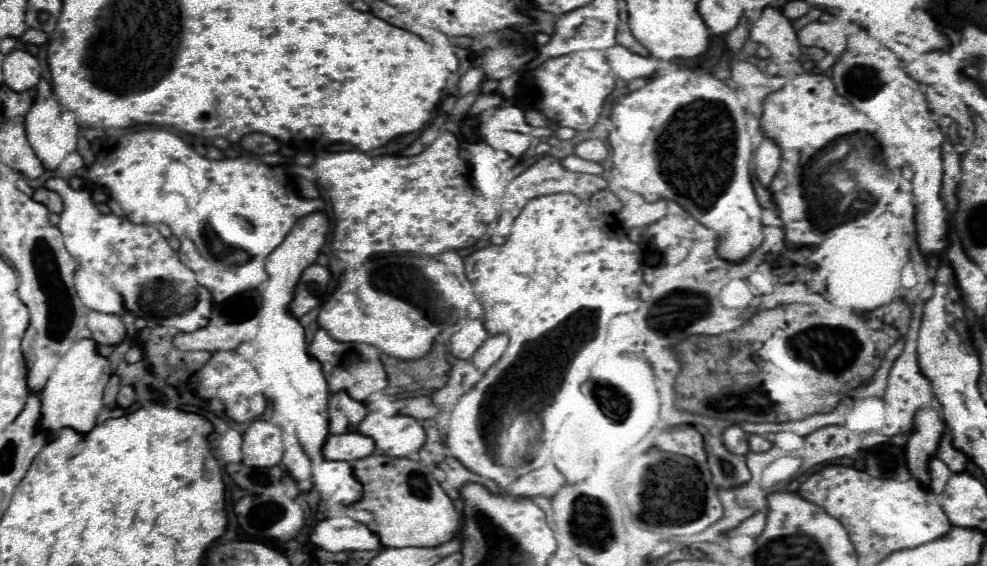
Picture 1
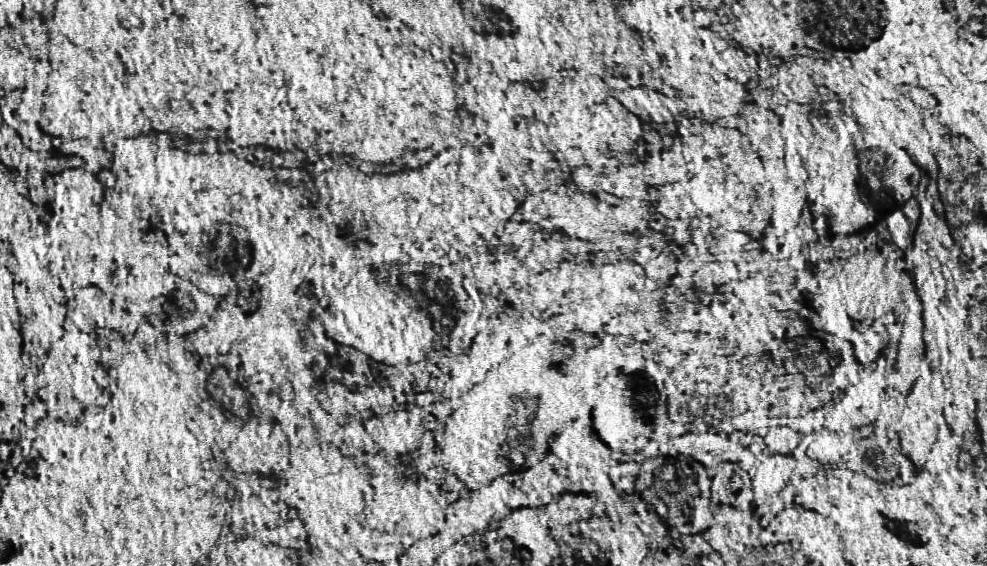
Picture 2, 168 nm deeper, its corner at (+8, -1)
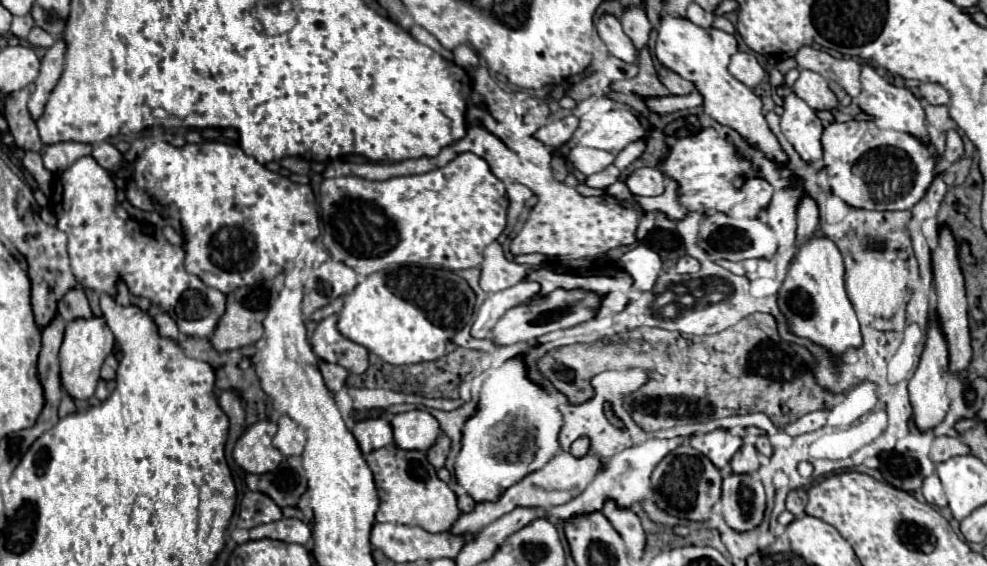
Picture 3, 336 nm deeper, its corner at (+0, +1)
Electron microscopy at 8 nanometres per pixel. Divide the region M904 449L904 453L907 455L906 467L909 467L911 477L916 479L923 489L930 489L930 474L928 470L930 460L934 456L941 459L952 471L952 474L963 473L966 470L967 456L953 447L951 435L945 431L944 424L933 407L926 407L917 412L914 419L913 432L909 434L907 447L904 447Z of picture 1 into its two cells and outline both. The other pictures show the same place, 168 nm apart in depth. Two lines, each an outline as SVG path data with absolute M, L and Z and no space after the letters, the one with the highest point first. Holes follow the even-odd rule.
M933 407L921 409L915 415L913 432L908 436L904 453L907 455L906 467L909 467L911 477L923 489L930 489L930 460L944 432L944 424Z
M946 431L939 440L934 456L941 459L952 471L952 474L963 473L966 470L967 456L953 447L951 435Z

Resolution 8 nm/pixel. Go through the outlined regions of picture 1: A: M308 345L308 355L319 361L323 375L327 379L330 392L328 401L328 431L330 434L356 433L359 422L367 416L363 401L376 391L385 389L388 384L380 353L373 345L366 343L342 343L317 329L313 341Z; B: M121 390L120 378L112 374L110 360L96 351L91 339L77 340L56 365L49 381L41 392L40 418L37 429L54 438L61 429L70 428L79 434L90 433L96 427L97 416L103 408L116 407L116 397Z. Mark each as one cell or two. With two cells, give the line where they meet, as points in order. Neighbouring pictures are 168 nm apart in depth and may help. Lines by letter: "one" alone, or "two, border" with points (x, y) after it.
A: two, border (330, 394), (343, 391), (348, 396), (362, 403)
B: two, border (112, 374), (103, 389), (102, 400), (104, 406)

